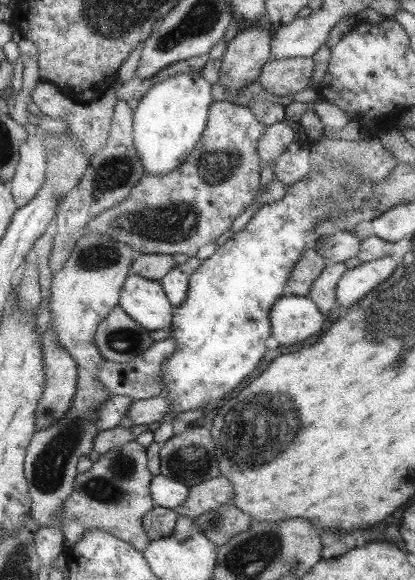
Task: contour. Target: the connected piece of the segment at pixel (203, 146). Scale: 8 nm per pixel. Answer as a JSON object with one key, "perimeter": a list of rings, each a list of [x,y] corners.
{"perimeter":[[[226,100],[214,101],[207,114],[206,127],[201,138],[184,161],[180,162],[175,169],[171,169],[169,173],[141,176],[137,185],[129,190],[118,205],[99,213],[85,224],[82,235],[99,233],[99,235],[110,237],[112,241],[131,246],[131,249],[140,254],[183,253],[193,257],[199,247],[215,241],[221,233],[229,230],[233,219],[255,199],[259,191],[261,166],[259,155],[257,155],[257,144],[264,129],[265,125],[257,121],[248,107],[240,107]]]}

